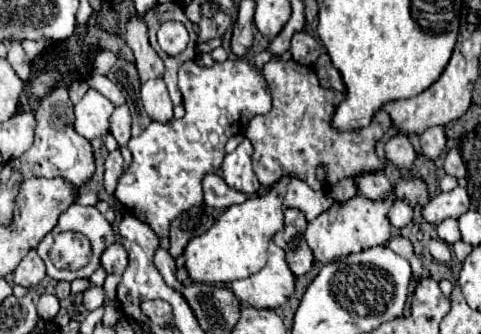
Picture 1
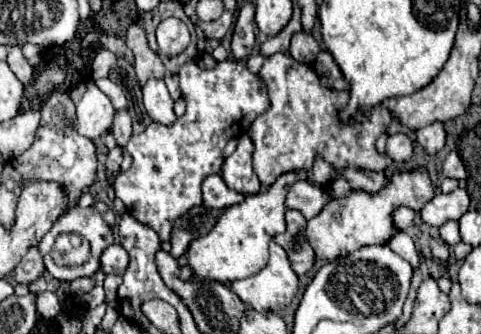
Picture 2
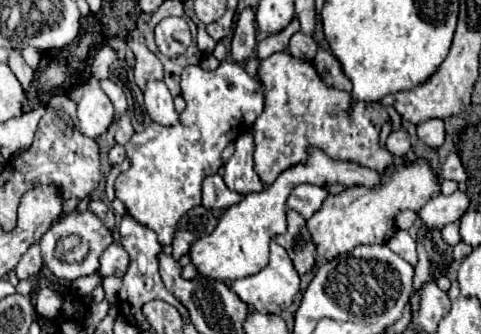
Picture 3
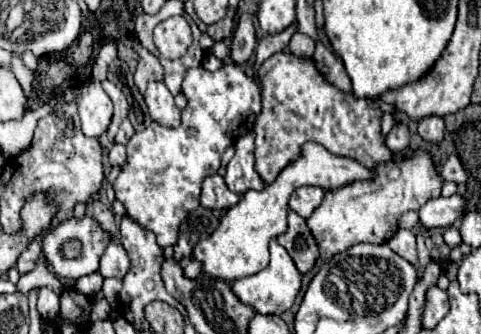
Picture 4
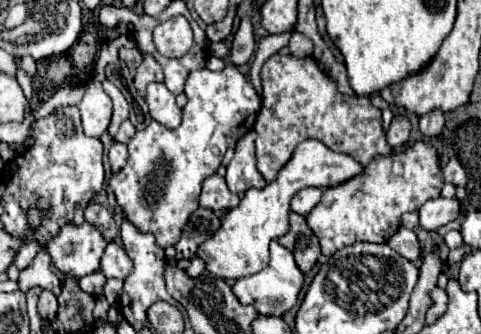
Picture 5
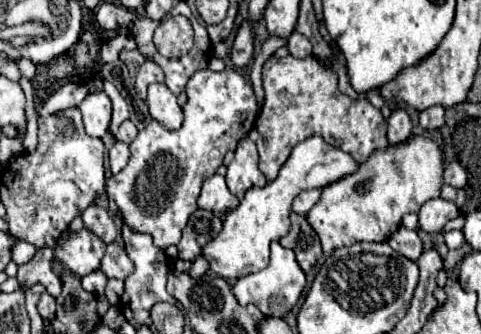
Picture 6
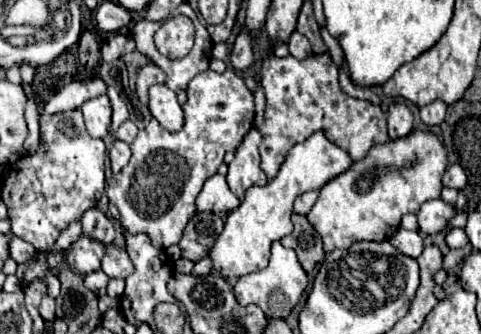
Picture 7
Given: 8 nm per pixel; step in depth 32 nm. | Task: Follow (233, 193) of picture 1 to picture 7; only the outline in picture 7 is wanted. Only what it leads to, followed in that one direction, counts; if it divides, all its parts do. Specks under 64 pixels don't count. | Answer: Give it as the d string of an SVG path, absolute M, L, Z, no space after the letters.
M214 174L208 178L202 186L202 192L196 198L196 210L198 212L232 212L236 210L240 200L230 192L226 178L220 174Z

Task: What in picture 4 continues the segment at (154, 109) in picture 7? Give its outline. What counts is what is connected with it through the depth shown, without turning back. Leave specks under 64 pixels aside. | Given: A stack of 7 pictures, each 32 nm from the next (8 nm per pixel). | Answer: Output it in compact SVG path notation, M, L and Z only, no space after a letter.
M148 82L144 94L150 118L162 126L174 128L180 124L180 110L174 104L174 96L166 88L164 82Z

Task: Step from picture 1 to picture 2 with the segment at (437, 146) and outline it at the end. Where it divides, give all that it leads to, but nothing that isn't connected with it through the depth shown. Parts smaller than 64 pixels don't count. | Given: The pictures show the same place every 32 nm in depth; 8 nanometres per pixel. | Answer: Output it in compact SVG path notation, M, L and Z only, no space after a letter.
M430 124L422 130L418 130L416 136L418 136L418 144L432 156L436 156L444 148L444 142L446 142L446 134L444 134L442 124Z

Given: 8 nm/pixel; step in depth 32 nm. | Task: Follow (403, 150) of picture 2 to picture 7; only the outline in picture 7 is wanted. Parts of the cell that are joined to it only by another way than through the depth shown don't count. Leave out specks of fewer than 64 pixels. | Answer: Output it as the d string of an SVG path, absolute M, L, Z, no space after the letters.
M392 104L388 108L388 138L398 140L412 132L412 114L404 104Z

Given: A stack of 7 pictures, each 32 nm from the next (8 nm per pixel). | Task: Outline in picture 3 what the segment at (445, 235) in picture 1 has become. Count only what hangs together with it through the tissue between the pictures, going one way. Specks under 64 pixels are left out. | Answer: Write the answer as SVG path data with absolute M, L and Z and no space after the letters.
M452 222L452 224L446 224L442 230L442 238L448 246L456 246L460 242L460 234L458 234L458 224Z

